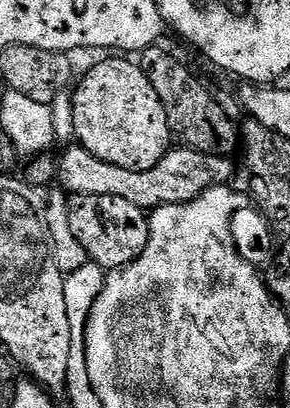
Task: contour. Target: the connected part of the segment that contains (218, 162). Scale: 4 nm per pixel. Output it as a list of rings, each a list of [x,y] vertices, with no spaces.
[[[80,144],[69,147],[70,150],[61,158],[61,178],[65,181],[66,191],[71,190],[81,198],[119,196],[146,212],[158,210],[167,204],[190,202],[211,188],[234,181],[232,179],[234,159],[224,154],[205,154],[201,150],[173,148],[161,157],[159,164],[146,170],[132,170],[107,164],[107,160],[99,160]]]

